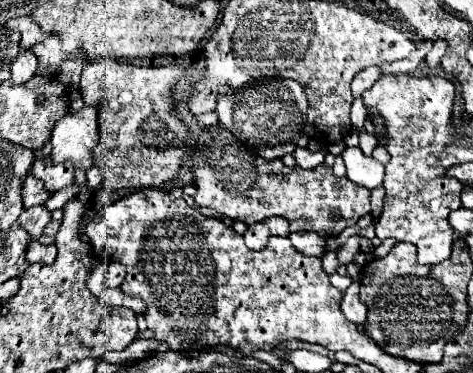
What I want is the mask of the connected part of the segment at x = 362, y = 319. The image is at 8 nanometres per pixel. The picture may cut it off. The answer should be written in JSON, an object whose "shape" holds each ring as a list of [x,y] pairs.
{"shape":[[[357,280],[347,288],[343,302],[341,302],[341,310],[349,322],[361,324],[361,326],[367,324],[367,306],[359,300],[359,282]]]}

